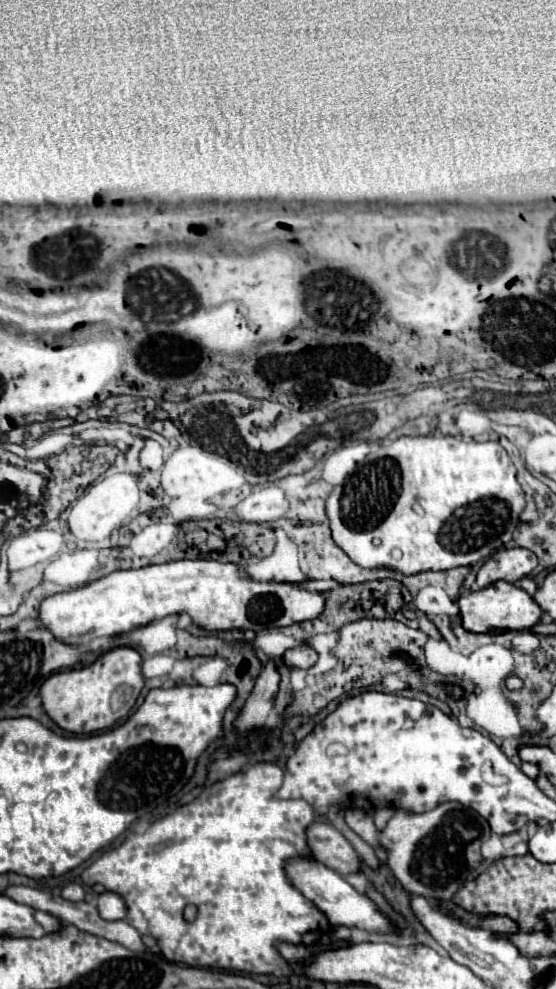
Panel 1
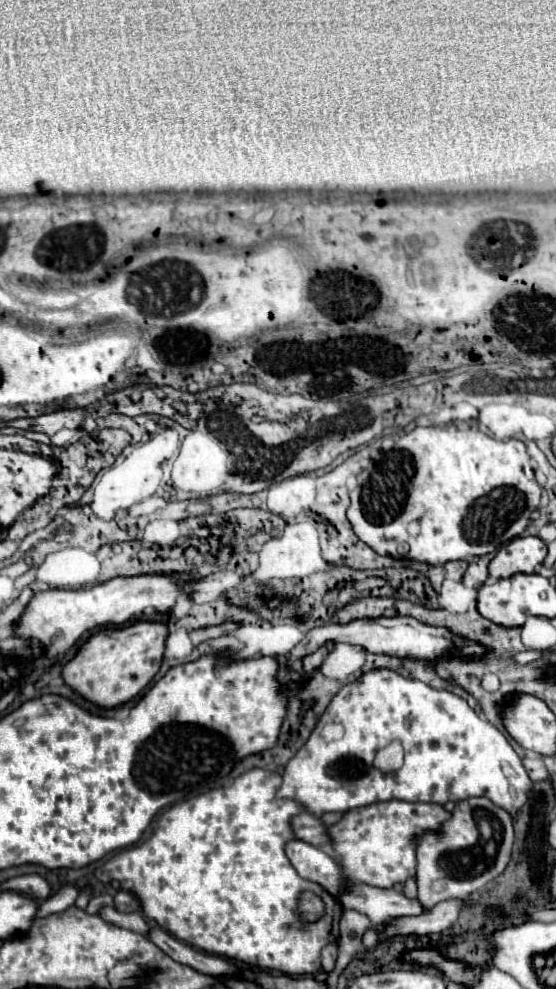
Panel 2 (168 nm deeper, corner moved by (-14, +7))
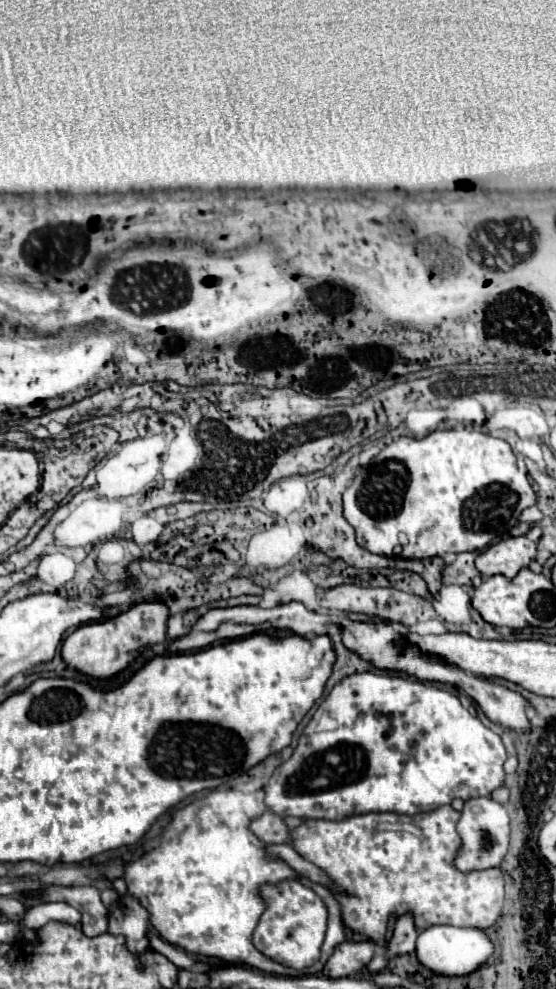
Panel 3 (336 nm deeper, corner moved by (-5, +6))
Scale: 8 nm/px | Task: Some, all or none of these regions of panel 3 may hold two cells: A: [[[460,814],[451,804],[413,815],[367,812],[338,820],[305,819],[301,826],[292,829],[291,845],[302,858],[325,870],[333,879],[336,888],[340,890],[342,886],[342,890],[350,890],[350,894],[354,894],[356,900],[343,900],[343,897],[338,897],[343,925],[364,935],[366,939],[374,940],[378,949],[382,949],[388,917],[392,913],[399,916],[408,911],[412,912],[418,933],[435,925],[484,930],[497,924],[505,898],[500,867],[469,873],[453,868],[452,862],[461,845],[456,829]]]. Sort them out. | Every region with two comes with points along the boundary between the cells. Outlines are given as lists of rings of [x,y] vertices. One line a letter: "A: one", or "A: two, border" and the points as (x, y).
A: one

